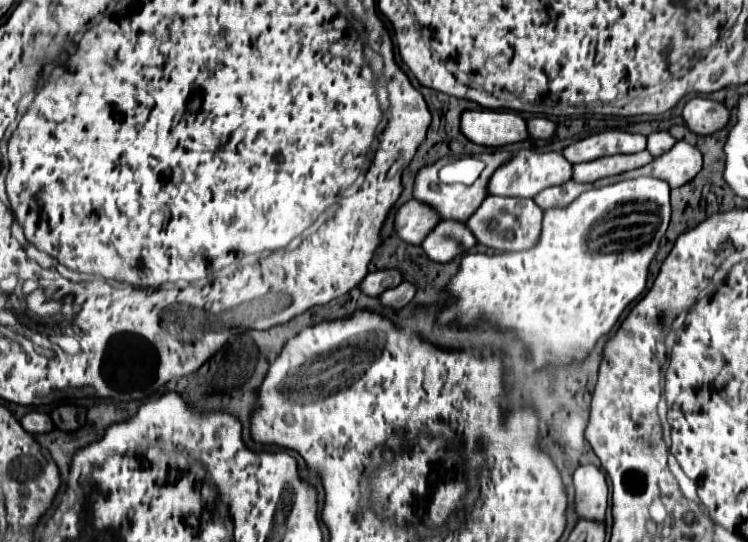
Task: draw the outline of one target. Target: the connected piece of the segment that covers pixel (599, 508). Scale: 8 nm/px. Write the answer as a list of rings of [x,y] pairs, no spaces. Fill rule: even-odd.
[[[585,464],[575,470],[573,484],[577,502],[575,512],[579,514],[579,518],[603,520],[609,502],[609,488],[605,482],[605,474],[597,466]]]

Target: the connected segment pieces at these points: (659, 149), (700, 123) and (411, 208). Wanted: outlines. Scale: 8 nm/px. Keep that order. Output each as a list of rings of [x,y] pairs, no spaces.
[[[653,132],[649,134],[647,138],[647,150],[653,154],[653,156],[661,156],[665,154],[667,150],[671,150],[675,146],[675,138],[669,134],[669,132]]]
[[[695,96],[685,104],[683,120],[691,132],[705,136],[723,130],[731,120],[731,112],[721,102]]]
[[[411,200],[411,202],[403,204],[401,210],[397,212],[395,230],[405,242],[421,244],[423,238],[429,236],[433,226],[437,226],[439,222],[441,222],[441,218],[439,218],[437,210],[429,208],[427,204],[419,202],[419,200]]]

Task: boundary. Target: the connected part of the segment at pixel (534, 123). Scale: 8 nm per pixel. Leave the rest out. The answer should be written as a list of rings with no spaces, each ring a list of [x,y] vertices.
[[[531,118],[531,120],[527,120],[527,126],[529,126],[529,134],[533,138],[551,138],[557,128],[557,124],[547,118]]]

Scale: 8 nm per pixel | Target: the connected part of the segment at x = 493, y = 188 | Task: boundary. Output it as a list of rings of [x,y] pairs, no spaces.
[[[519,150],[509,162],[505,162],[491,178],[489,192],[497,196],[519,196],[519,198],[535,198],[541,190],[551,186],[561,186],[573,178],[573,164],[559,152],[537,154],[531,150]]]

